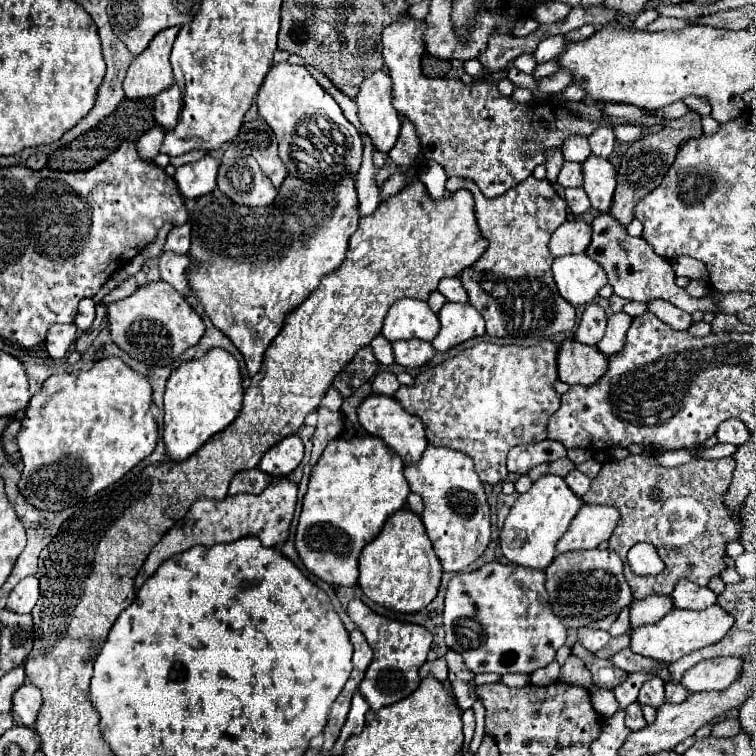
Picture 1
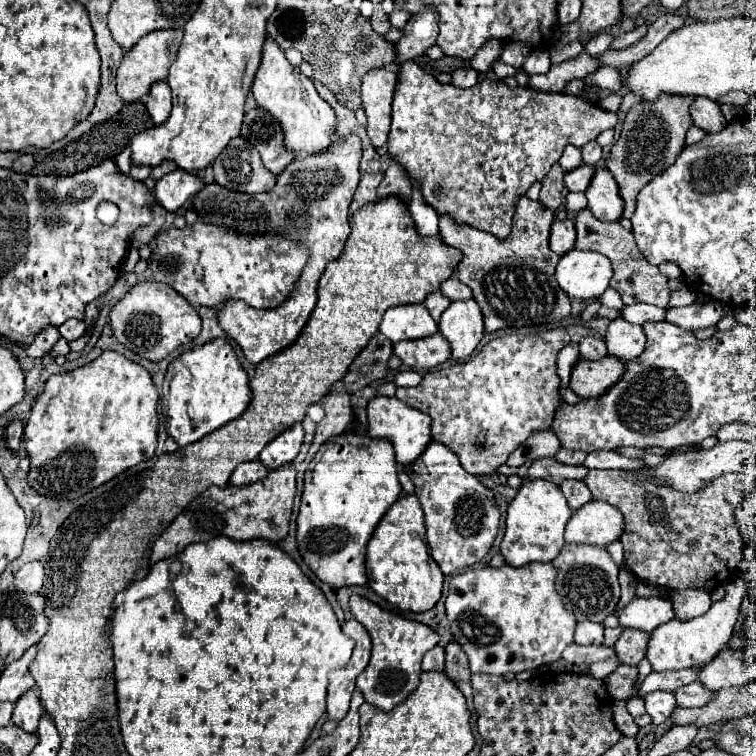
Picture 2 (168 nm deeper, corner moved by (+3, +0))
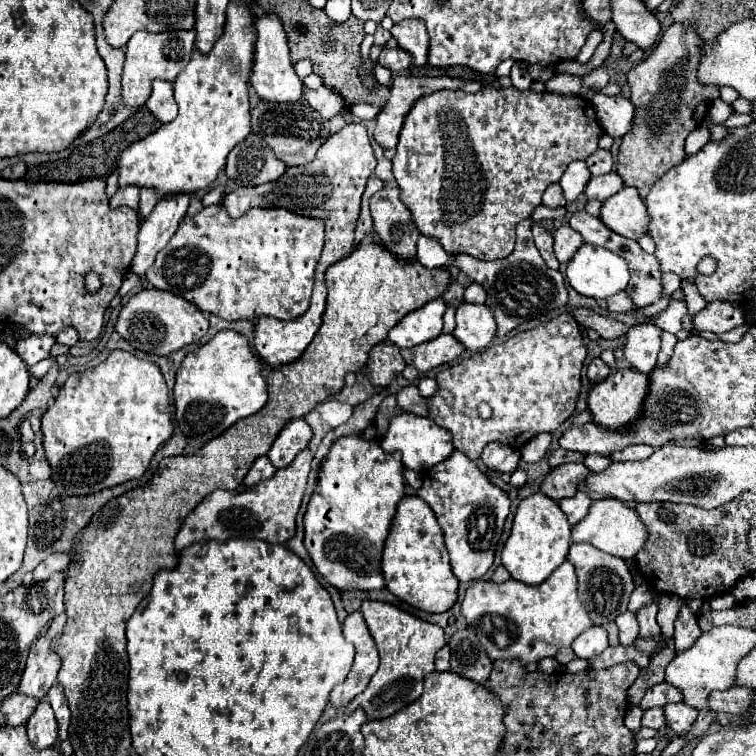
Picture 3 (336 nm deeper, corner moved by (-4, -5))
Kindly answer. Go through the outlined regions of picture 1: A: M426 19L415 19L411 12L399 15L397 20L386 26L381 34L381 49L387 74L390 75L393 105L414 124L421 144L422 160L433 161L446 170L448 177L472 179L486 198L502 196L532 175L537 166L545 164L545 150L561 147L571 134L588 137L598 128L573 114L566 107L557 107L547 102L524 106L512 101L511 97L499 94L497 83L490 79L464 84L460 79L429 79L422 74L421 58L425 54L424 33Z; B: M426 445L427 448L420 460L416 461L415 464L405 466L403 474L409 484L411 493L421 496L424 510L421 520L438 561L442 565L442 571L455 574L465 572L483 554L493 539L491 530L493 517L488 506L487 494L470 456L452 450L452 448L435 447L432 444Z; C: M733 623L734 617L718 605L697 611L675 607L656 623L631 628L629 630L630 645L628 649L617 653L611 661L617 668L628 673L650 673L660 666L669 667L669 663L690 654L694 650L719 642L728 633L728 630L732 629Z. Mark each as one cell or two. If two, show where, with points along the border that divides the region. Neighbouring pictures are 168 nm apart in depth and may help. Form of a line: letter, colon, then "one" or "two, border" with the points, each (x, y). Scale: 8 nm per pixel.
A: one
B: one
C: two, border (628, 647), (636, 653), (668, 663)

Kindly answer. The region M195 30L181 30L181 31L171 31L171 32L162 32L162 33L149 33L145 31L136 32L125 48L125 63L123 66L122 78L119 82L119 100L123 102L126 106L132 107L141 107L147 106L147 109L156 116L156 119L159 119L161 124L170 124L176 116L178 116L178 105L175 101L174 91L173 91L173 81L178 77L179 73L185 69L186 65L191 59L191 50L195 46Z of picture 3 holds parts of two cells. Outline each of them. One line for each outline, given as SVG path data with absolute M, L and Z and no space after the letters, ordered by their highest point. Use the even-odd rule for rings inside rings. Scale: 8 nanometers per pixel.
M181 30L162 33L136 32L125 48L125 63L119 82L119 100L126 106L145 106L150 98L155 80L173 82L185 69L195 46L195 30Z
M155 80L145 106L161 124L170 124L178 116L179 110L175 101L173 82Z

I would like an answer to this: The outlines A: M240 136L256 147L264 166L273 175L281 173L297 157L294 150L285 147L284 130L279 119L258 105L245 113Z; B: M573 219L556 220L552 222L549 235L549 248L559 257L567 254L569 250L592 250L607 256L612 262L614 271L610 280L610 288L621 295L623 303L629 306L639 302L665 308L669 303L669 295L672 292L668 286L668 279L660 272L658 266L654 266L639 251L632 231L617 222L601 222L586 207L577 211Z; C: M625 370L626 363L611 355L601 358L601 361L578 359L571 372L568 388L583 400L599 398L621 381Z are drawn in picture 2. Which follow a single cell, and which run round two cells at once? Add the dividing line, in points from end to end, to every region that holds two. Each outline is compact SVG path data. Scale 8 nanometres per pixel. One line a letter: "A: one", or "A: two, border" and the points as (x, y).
A: one
B: two, border (573, 218), (574, 230), (576, 232), (574, 245), (576, 247)
C: one

